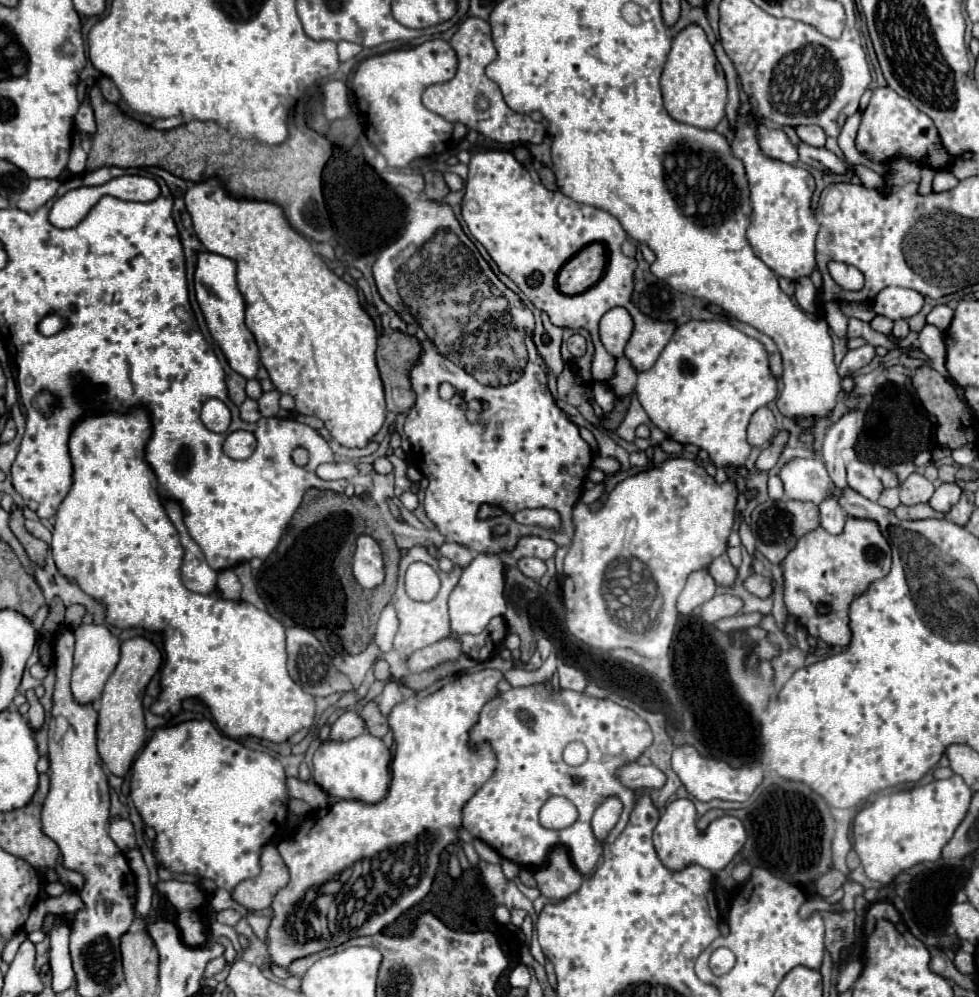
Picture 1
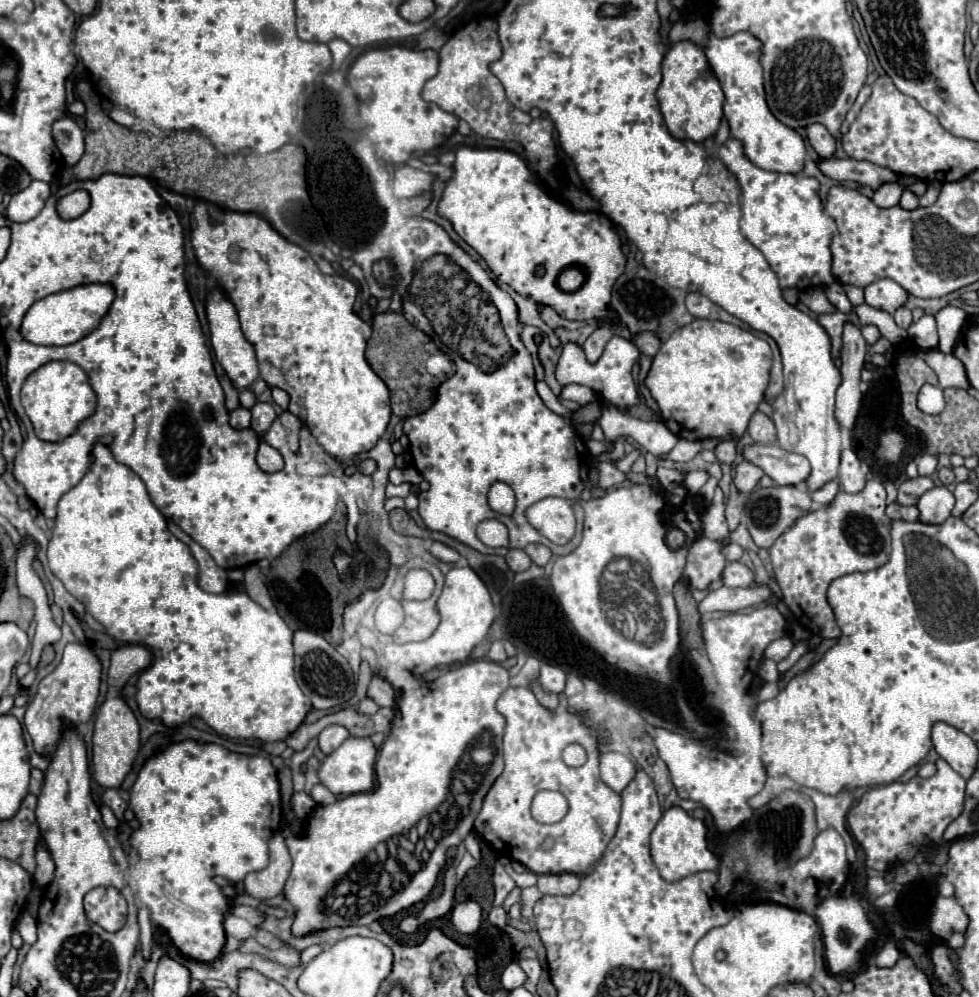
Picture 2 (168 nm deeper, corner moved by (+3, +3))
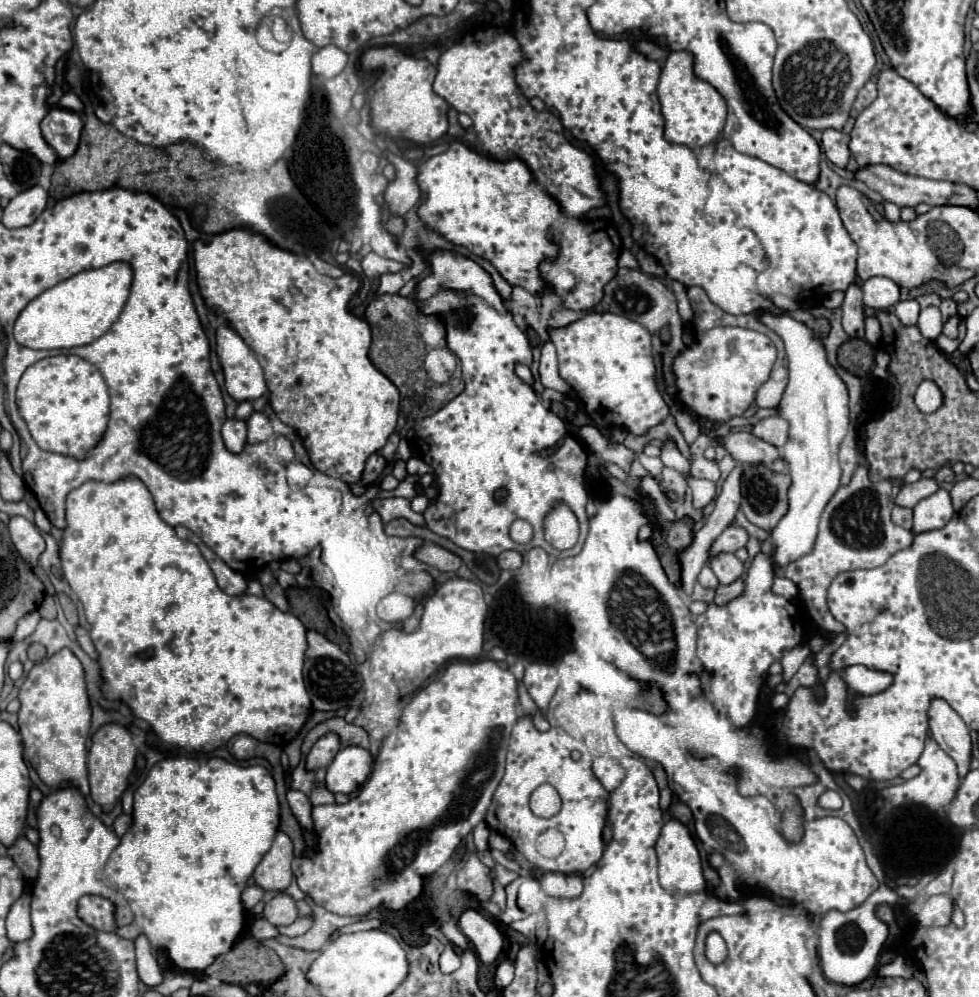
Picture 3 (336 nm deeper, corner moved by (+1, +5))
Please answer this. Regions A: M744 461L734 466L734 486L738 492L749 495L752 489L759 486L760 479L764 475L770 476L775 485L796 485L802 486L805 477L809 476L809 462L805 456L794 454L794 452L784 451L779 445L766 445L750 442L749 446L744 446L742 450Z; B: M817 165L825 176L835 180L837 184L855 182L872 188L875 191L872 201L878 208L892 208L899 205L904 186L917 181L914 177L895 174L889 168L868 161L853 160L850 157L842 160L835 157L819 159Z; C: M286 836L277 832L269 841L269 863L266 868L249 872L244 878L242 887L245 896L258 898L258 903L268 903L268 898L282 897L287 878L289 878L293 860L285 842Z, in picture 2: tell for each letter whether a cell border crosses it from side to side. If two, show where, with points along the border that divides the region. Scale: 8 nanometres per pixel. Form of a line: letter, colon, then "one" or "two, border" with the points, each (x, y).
A: two, border (744, 462), (752, 463), (765, 474)
B: two, border (900, 176), (897, 181), (884, 183), (874, 190)
C: one

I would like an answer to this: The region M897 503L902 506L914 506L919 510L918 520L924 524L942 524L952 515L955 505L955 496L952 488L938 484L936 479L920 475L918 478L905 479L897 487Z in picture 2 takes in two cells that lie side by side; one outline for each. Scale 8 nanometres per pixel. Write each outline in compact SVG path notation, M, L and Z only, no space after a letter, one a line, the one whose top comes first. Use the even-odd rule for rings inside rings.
M920 475L918 478L905 479L897 487L897 503L902 506L914 506L922 494L934 488L937 483L936 479Z
M936 483L934 488L920 496L915 504L919 510L918 520L924 524L942 524L952 515L955 496L952 488Z

